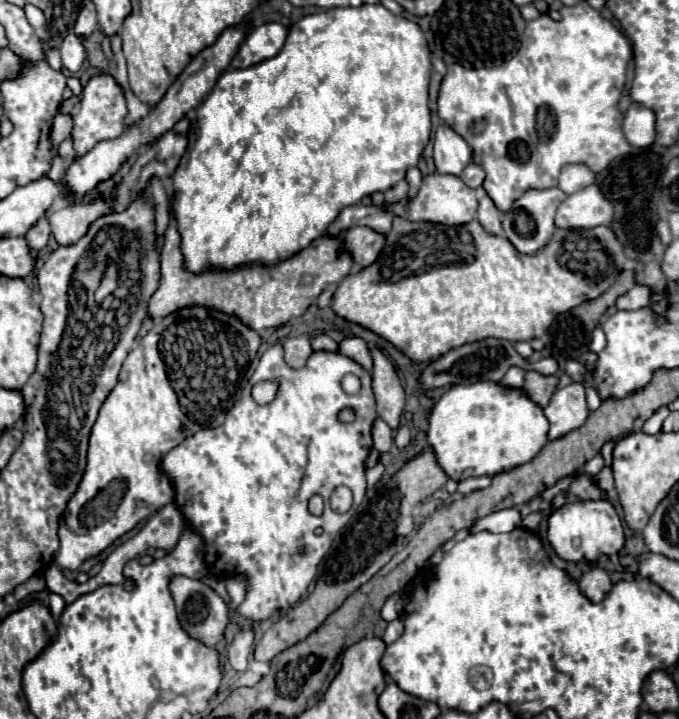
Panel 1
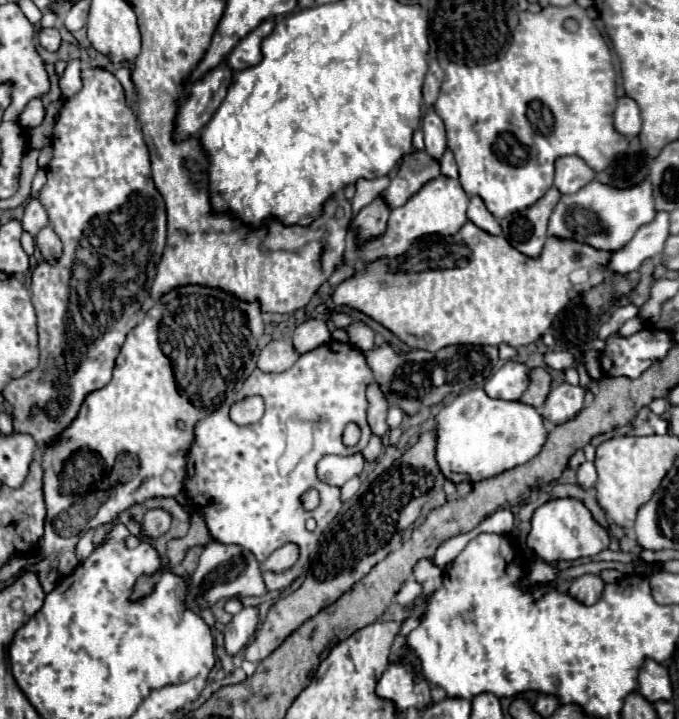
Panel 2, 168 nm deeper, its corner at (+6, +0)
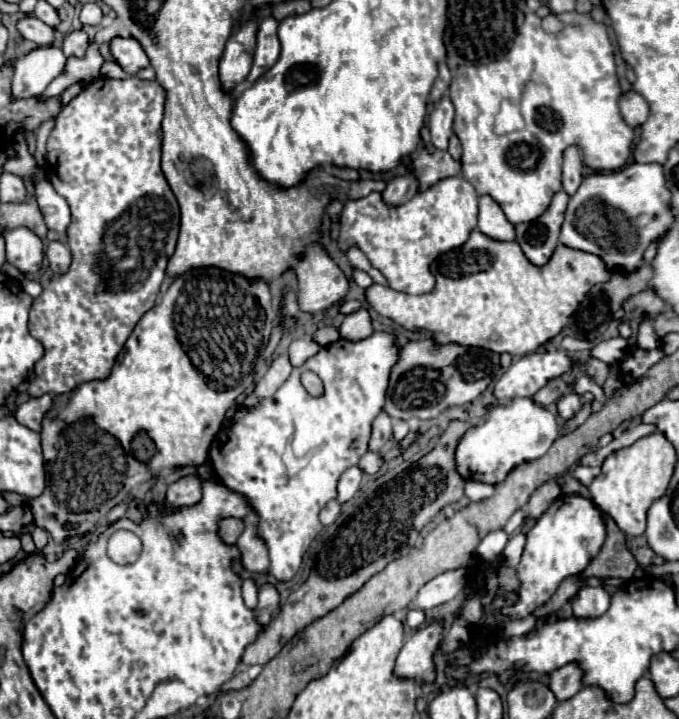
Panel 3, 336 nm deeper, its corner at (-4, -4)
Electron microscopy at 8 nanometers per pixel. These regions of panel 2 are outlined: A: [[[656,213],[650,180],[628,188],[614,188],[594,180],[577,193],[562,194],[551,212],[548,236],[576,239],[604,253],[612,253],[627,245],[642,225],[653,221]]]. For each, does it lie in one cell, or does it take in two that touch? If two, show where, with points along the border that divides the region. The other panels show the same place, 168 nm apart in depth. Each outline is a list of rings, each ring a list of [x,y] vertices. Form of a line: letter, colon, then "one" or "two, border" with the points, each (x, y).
A: one

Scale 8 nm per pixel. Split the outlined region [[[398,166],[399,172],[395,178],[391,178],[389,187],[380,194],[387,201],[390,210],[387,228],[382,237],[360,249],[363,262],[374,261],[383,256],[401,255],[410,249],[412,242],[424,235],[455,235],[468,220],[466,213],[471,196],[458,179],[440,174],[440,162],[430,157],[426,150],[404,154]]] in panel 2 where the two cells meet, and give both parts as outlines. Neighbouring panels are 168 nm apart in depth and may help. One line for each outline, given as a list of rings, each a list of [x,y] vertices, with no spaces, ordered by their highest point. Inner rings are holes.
[[[426,150],[404,154],[398,166],[399,172],[380,194],[387,201],[389,210],[405,205],[425,183],[440,175],[440,162],[430,157]]]
[[[438,175],[425,183],[417,193],[409,198],[405,205],[390,210],[387,228],[379,239],[374,239],[360,249],[363,253],[361,261],[369,262],[380,257],[396,257],[405,253],[412,242],[424,235],[455,235],[468,220],[467,209],[471,196],[463,189],[458,179],[450,179],[445,175]]]

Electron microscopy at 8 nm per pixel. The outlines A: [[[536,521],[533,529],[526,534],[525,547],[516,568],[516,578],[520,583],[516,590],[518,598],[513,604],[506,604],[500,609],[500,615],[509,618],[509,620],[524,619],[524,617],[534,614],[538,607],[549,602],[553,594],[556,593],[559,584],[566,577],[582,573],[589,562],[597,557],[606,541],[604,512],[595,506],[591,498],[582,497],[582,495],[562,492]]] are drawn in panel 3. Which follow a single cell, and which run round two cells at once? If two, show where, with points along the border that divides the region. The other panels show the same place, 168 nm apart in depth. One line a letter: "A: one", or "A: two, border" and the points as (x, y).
A: one

